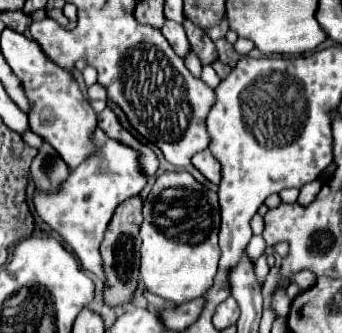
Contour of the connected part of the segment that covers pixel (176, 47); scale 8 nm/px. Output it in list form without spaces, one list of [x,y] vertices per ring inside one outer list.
[[[167,19],[161,33],[163,33],[163,37],[169,41],[169,45],[173,47],[173,51],[175,51],[181,59],[185,59],[191,47],[189,47],[189,41],[187,41],[187,35],[185,35],[183,25],[179,25],[179,23]]]

